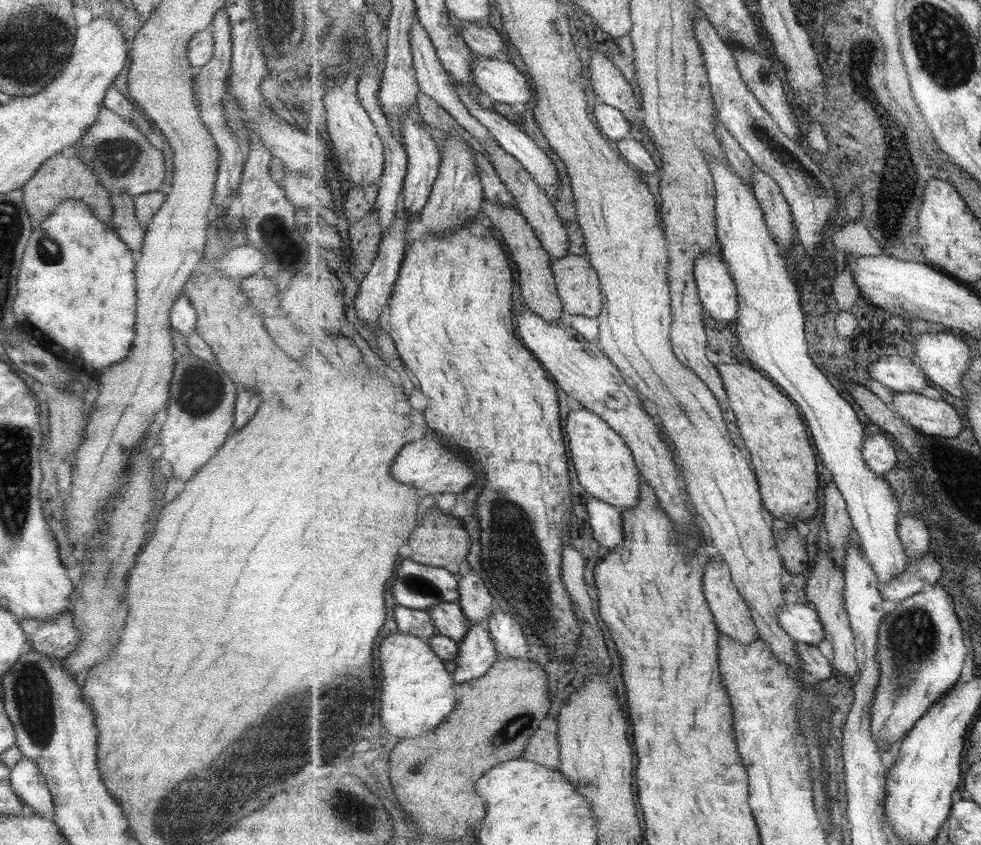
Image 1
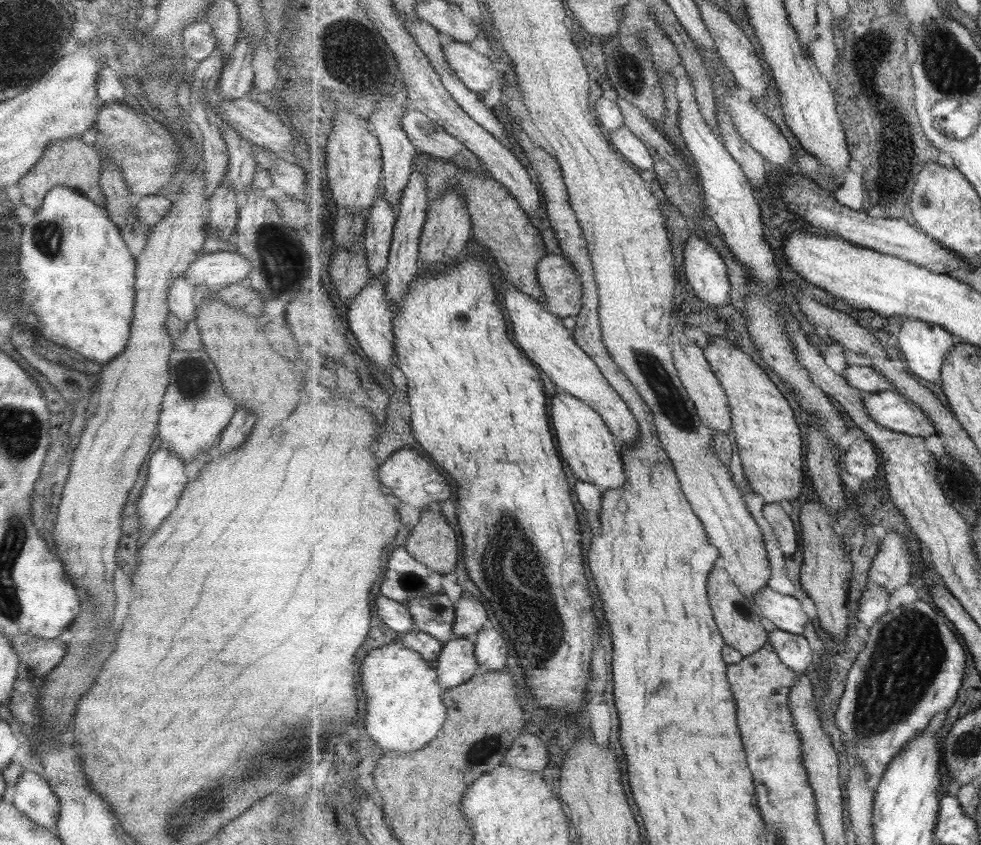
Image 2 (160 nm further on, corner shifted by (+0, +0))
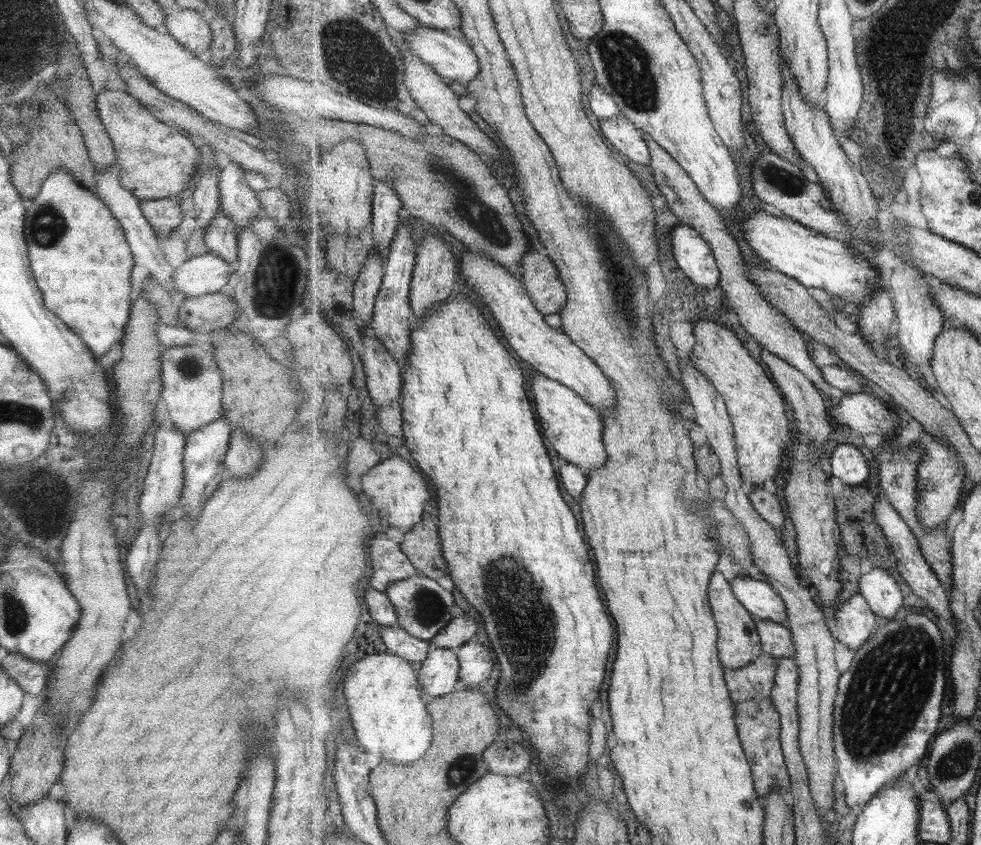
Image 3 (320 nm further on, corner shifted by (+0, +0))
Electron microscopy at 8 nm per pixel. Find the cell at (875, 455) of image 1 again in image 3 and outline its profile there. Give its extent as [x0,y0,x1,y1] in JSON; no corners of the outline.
[826,444,871,486]

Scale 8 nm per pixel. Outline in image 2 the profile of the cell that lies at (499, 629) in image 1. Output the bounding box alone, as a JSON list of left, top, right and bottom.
[475,628,511,673]

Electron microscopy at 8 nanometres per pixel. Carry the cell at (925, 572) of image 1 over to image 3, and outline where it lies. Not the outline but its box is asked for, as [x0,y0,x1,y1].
[830,592,881,650]

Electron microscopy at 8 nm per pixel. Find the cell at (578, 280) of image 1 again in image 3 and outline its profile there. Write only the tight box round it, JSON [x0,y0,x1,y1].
[522,251,567,314]

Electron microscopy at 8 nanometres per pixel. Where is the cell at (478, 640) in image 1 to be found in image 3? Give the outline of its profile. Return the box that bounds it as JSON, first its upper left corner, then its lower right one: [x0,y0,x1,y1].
[418,648,460,698]

